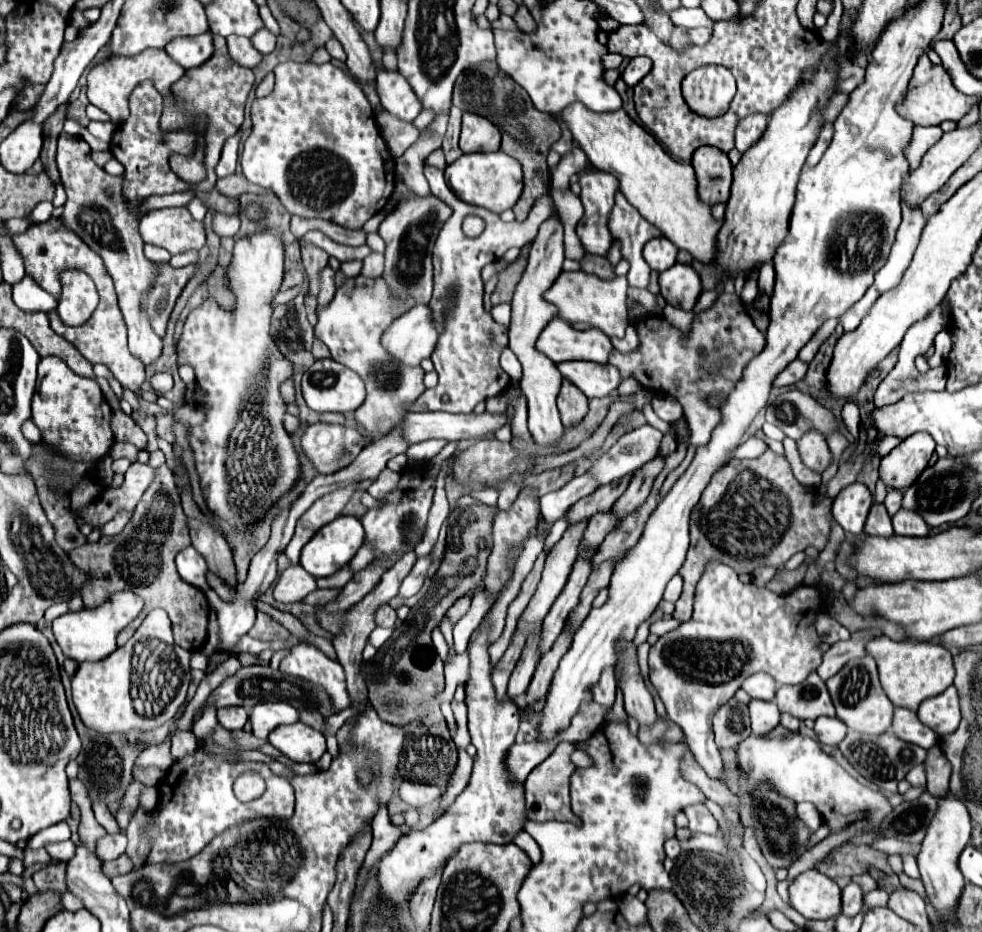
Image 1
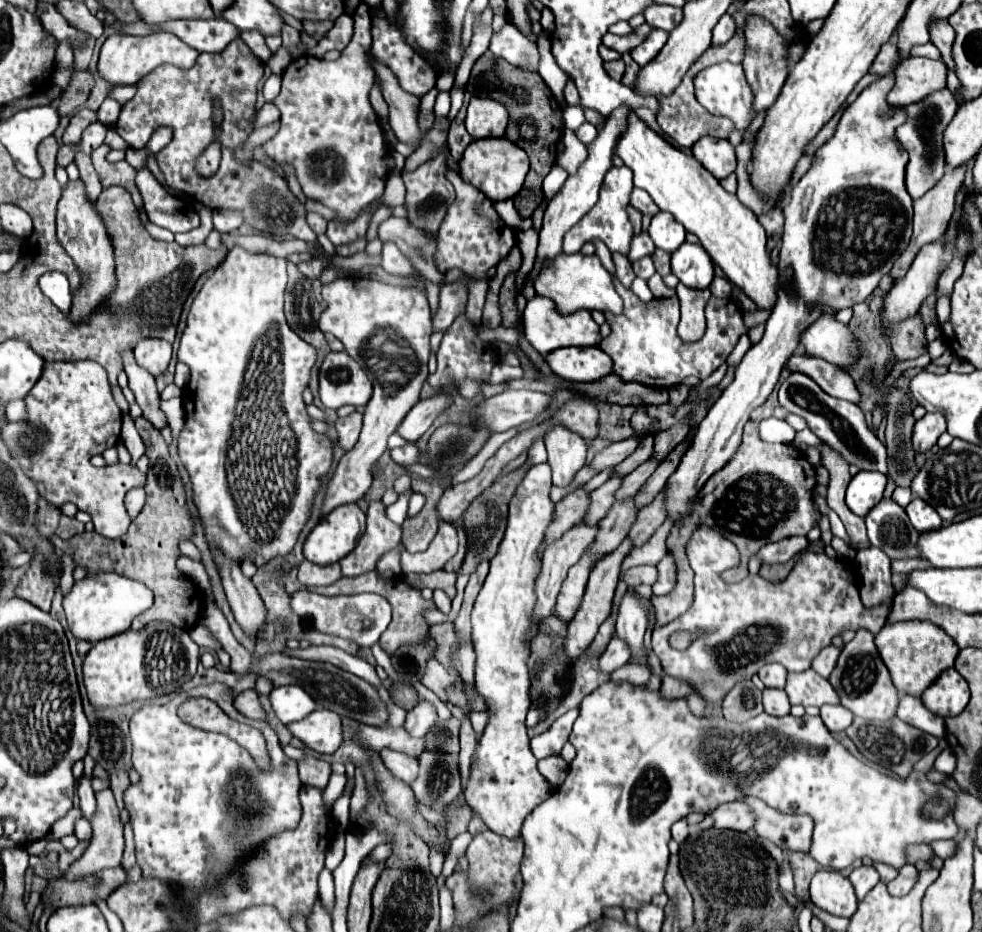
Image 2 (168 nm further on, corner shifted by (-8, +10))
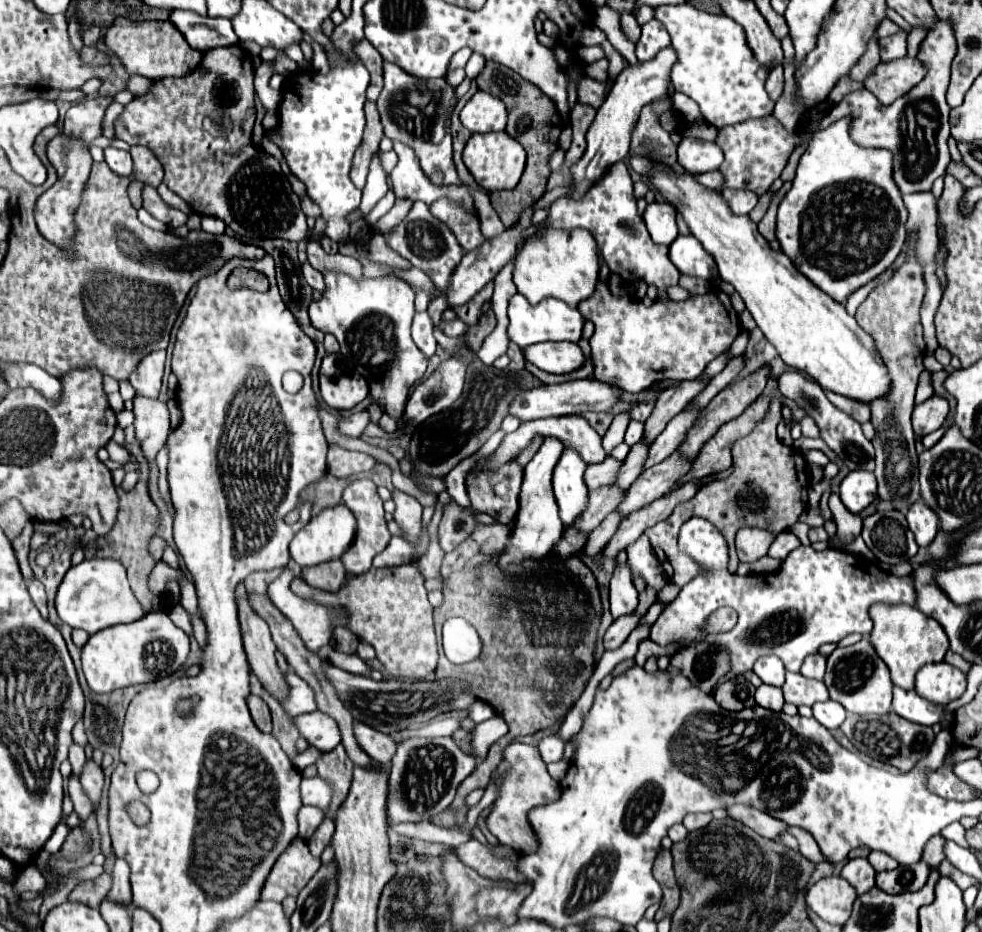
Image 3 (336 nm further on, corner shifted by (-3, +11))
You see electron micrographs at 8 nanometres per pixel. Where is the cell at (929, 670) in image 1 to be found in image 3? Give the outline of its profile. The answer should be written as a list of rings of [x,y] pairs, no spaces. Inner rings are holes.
[[[874,604],[870,608],[870,618],[874,622],[870,642],[876,650],[876,654],[890,668],[890,676],[892,676],[894,686],[900,686],[904,690],[914,688],[914,676],[924,664],[942,662],[944,654],[950,648],[948,636],[944,634],[944,628],[936,620],[924,616],[920,610],[914,610],[914,606]]]

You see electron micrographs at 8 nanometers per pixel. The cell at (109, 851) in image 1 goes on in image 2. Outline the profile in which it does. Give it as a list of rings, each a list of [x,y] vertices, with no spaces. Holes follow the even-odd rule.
[[[103,789],[103,791],[97,791],[95,793],[95,799],[97,799],[97,811],[91,819],[91,827],[93,827],[93,837],[89,841],[89,847],[87,851],[83,853],[83,857],[79,857],[65,873],[63,873],[63,879],[69,879],[69,881],[79,881],[81,877],[89,875],[89,873],[97,873],[97,871],[103,871],[103,869],[109,869],[109,867],[117,867],[119,861],[121,861],[121,855],[123,855],[123,823],[121,823],[121,817],[119,817],[119,809],[117,809],[117,803],[115,803],[115,797],[111,793],[111,789]]]

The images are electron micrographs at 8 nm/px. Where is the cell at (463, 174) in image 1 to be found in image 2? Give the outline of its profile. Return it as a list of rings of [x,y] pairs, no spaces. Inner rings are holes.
[[[489,137],[489,139],[471,141],[459,161],[461,177],[473,187],[477,187],[479,191],[483,191],[491,201],[503,201],[517,195],[517,191],[521,191],[523,187],[527,171],[529,171],[527,153],[505,137]]]

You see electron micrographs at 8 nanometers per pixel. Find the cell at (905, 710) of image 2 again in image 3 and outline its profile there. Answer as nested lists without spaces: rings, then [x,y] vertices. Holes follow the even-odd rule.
[[[894,688],[892,710],[898,716],[922,726],[934,726],[936,722],[940,722],[942,716],[940,706],[920,698],[916,690],[900,690],[900,688]]]

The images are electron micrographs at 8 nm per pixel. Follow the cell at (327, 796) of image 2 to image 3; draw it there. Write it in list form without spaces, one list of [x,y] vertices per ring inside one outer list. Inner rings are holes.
[[[302,806],[300,812],[298,812],[298,824],[300,824],[300,832],[298,832],[298,838],[302,840],[308,840],[314,830],[320,826],[320,822],[324,820],[324,812],[316,806]]]

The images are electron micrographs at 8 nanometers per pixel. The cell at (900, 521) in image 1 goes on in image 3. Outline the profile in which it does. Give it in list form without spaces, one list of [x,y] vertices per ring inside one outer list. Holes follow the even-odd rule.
[[[920,500],[916,502],[916,506],[910,506],[906,518],[910,530],[916,536],[918,546],[928,546],[938,532],[938,516]]]

